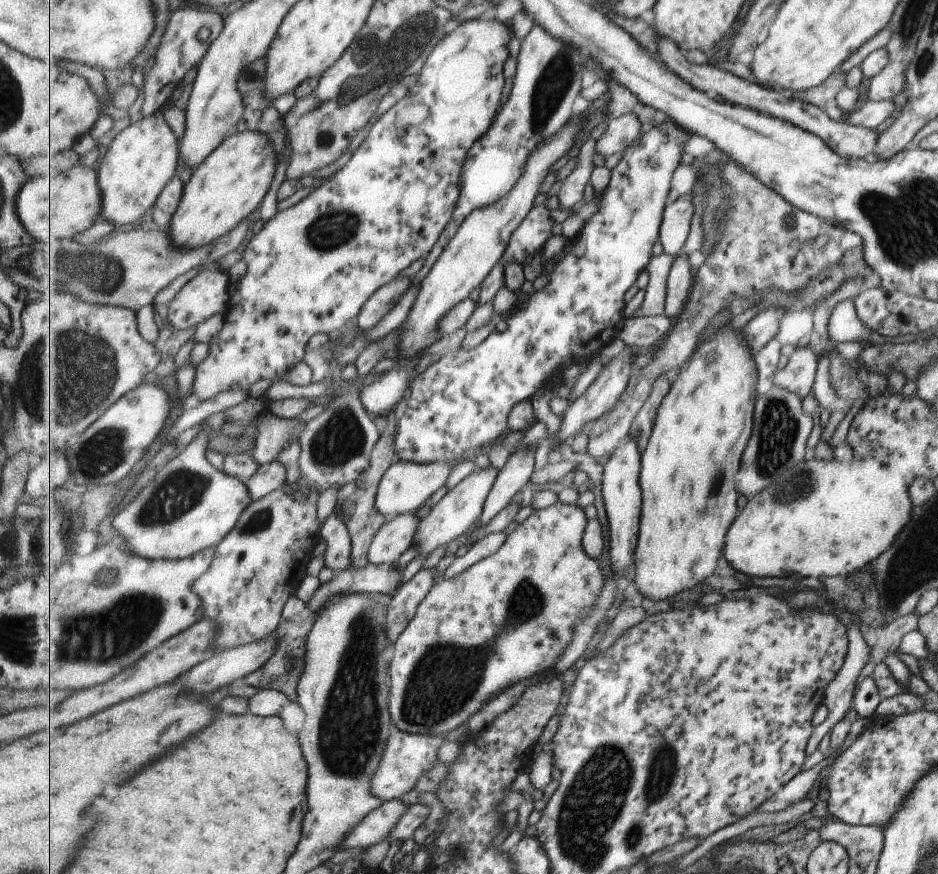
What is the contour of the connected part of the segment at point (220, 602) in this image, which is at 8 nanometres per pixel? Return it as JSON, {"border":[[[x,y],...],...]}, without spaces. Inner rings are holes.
{"border":[[[278,489],[248,507],[240,518],[239,525],[218,545],[212,570],[195,584],[195,591],[203,598],[204,619],[216,621],[219,628],[214,642],[216,651],[251,645],[280,630],[284,622],[285,606],[295,596],[303,571],[313,556],[313,550],[322,540],[322,528],[316,497],[288,494]]]}

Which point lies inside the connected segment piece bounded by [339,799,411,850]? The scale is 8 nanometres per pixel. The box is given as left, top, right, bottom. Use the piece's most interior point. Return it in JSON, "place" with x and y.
{"place":[378,827]}

